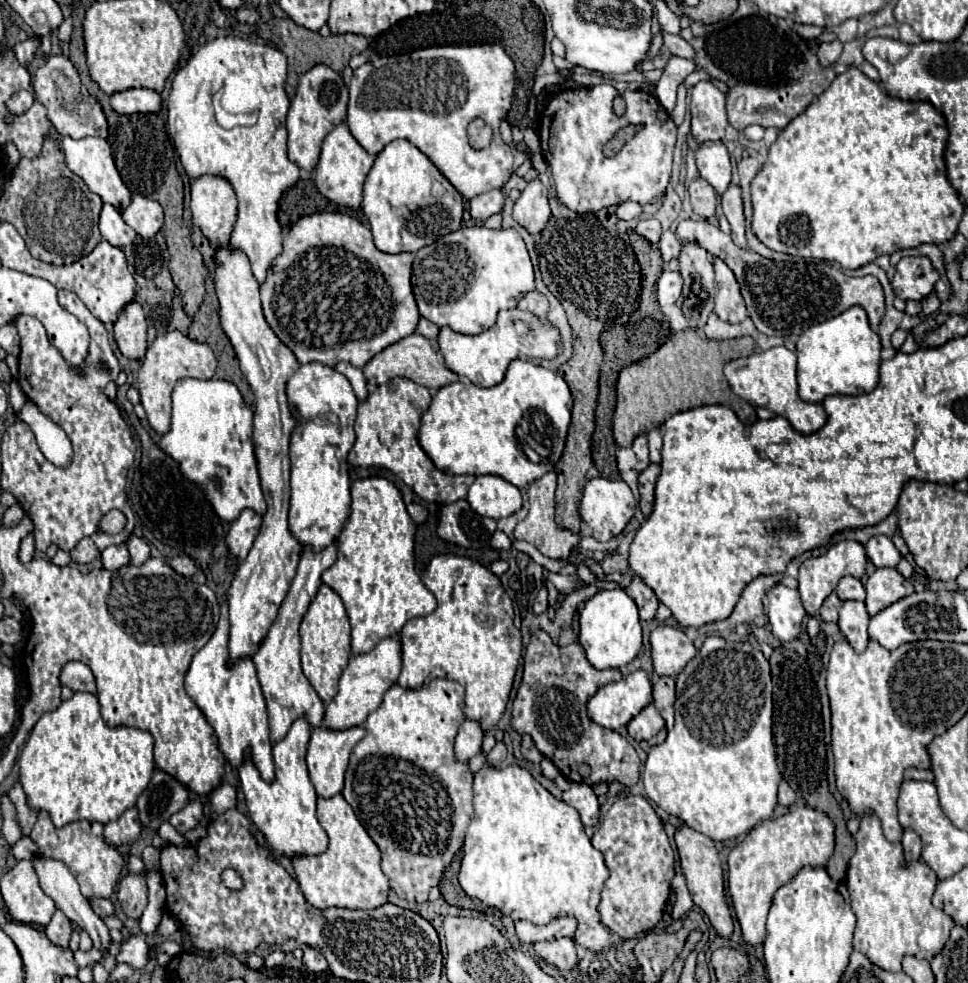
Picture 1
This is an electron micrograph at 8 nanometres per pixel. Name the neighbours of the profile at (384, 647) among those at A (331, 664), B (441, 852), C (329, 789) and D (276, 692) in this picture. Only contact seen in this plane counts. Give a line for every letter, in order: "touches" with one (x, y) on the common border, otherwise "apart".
A: touches (338, 680)
B: touches (378, 705)
C: touches (340, 730)
D: touches (324, 714)

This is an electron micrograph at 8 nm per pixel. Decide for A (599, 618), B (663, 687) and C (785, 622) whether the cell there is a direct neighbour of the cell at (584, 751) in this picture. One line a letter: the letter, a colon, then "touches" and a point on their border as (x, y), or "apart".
A: touches (590, 662)
B: apart
C: apart

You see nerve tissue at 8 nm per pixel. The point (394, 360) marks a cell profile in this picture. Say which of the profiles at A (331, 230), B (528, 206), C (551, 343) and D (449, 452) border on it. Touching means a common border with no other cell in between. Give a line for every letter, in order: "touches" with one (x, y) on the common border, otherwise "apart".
A: touches (388, 346)
B: apart
C: touches (444, 360)
D: touches (446, 384)

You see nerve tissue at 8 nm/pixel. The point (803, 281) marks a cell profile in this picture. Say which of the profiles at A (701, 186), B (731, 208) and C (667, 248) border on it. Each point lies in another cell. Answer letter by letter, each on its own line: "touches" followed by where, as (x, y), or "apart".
A: touches (703, 218)
B: touches (736, 243)
C: touches (677, 235)

